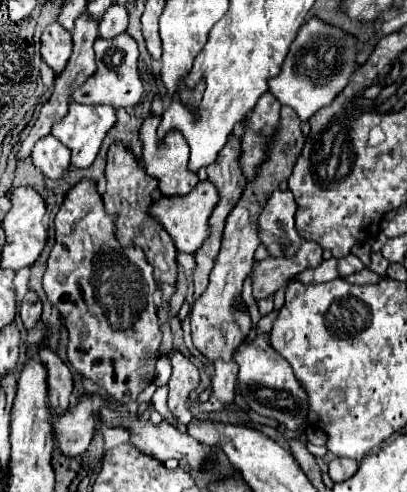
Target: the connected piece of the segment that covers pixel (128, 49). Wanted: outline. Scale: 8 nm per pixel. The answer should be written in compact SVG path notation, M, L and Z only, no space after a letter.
M121 33L115 39L101 39L97 37L95 41L95 59L97 59L97 73L89 77L75 93L73 101L77 103L87 103L87 105L97 105L97 103L107 103L113 105L115 109L119 107L133 107L141 101L145 87L139 77L139 49L137 43L131 35Z

